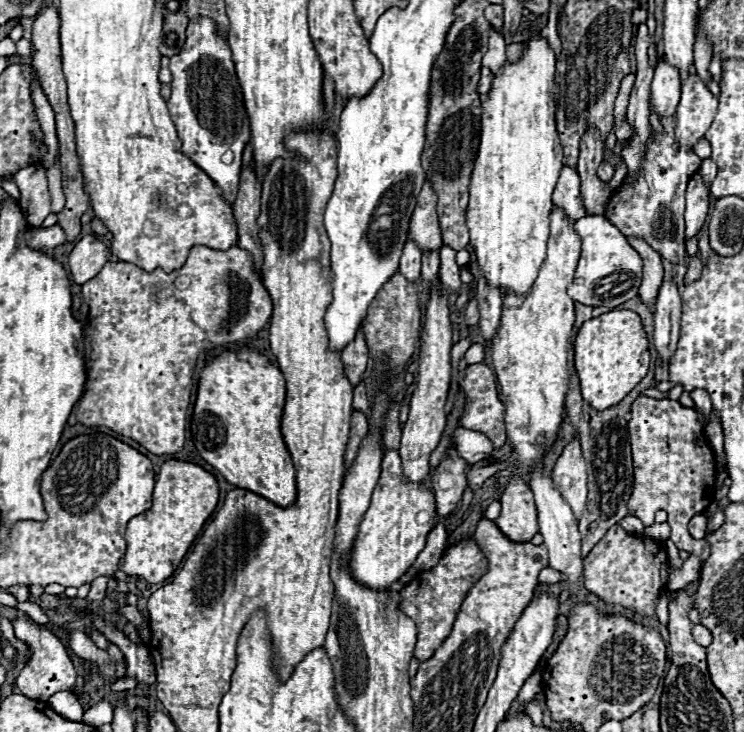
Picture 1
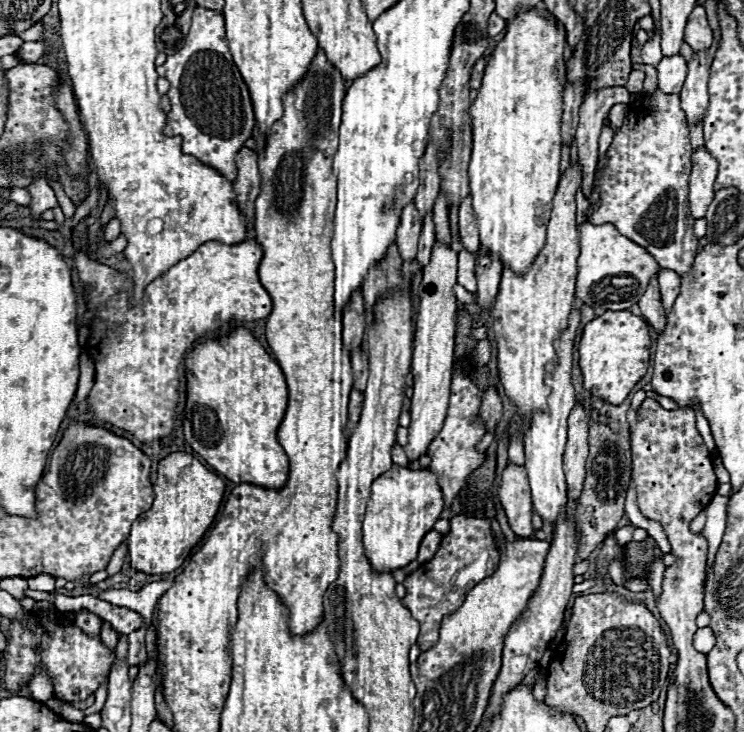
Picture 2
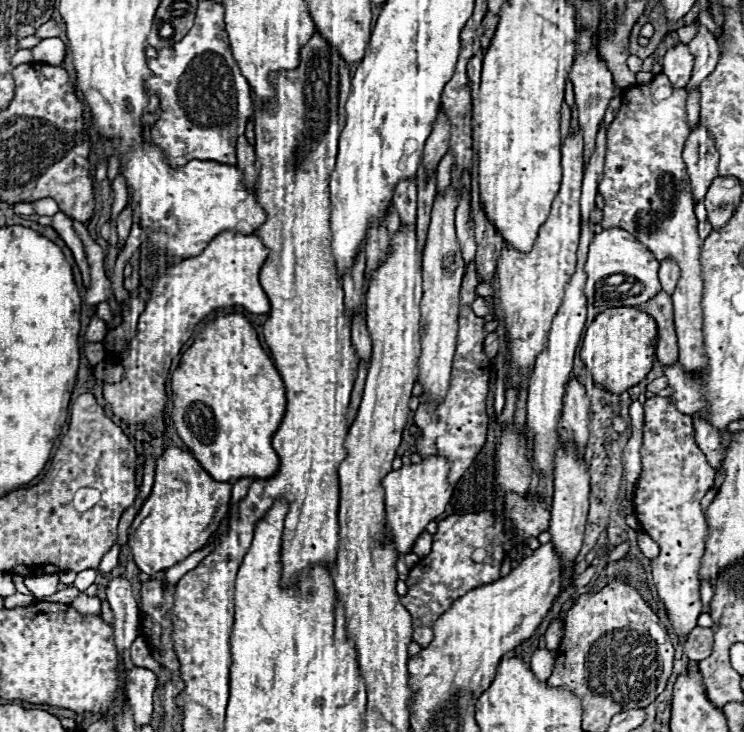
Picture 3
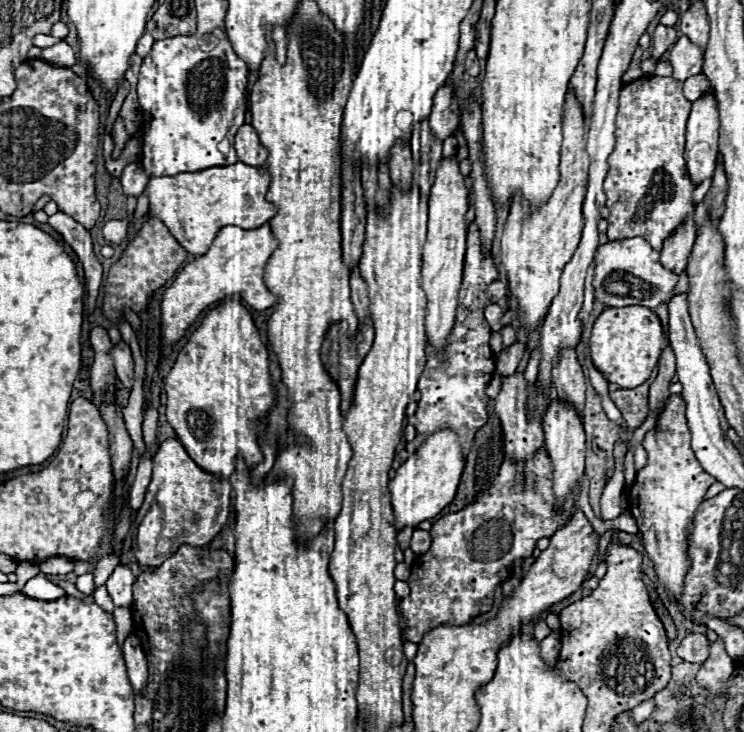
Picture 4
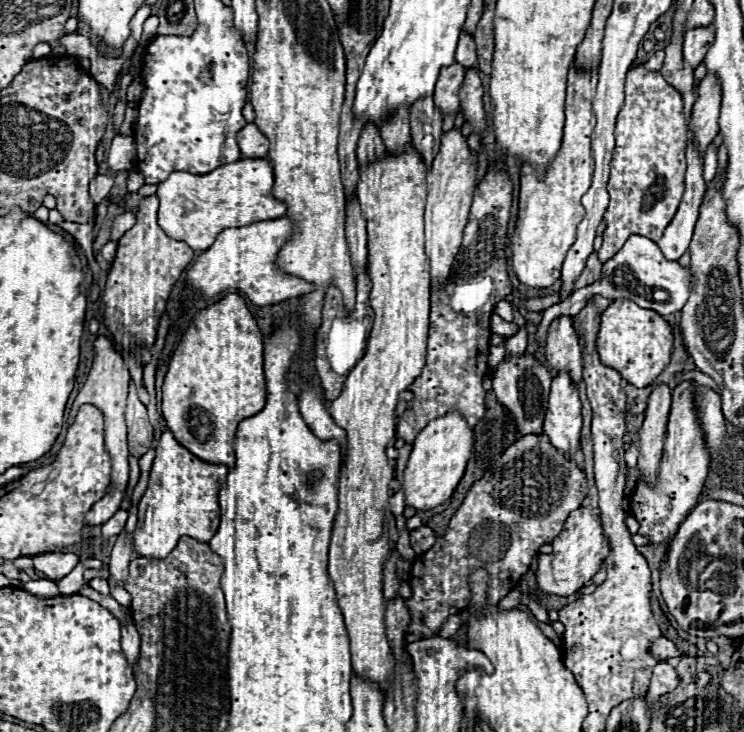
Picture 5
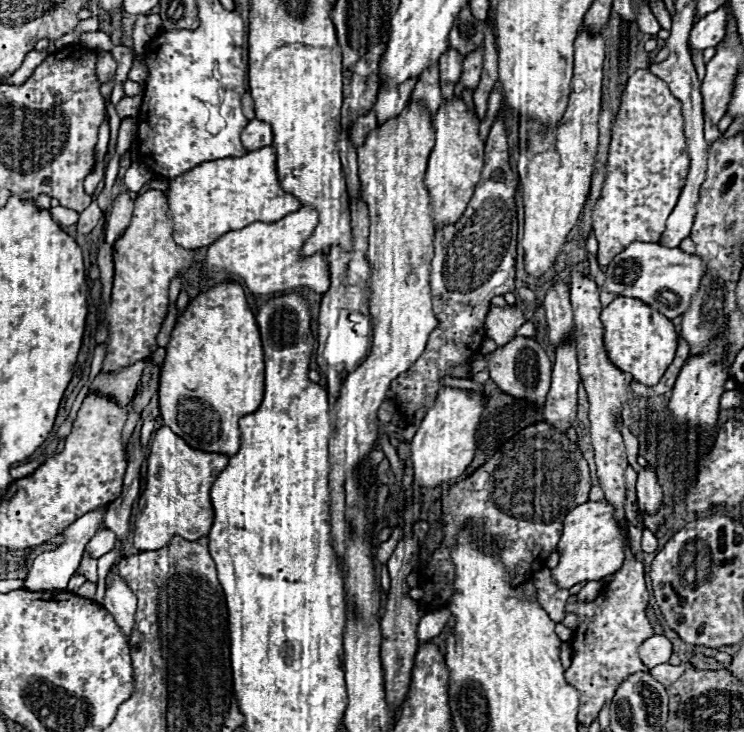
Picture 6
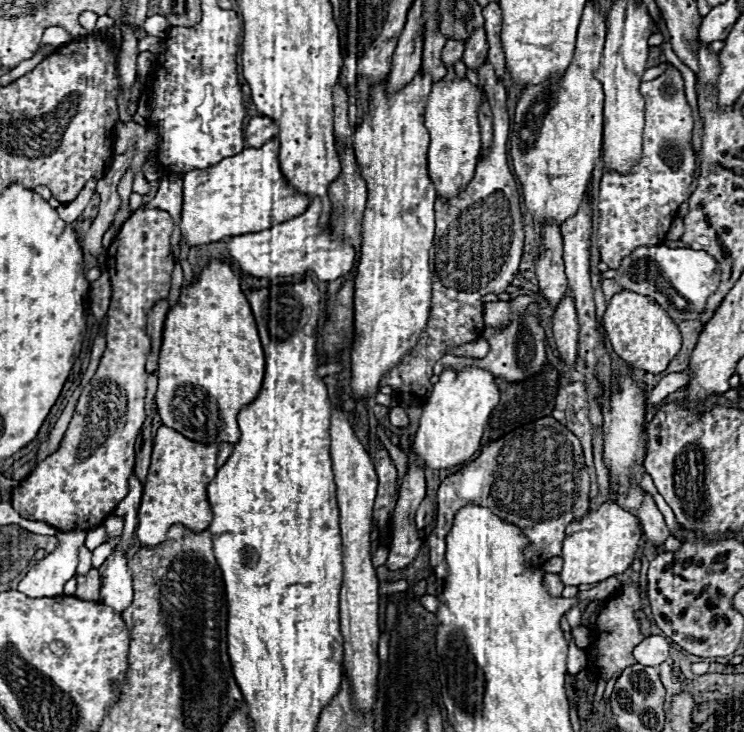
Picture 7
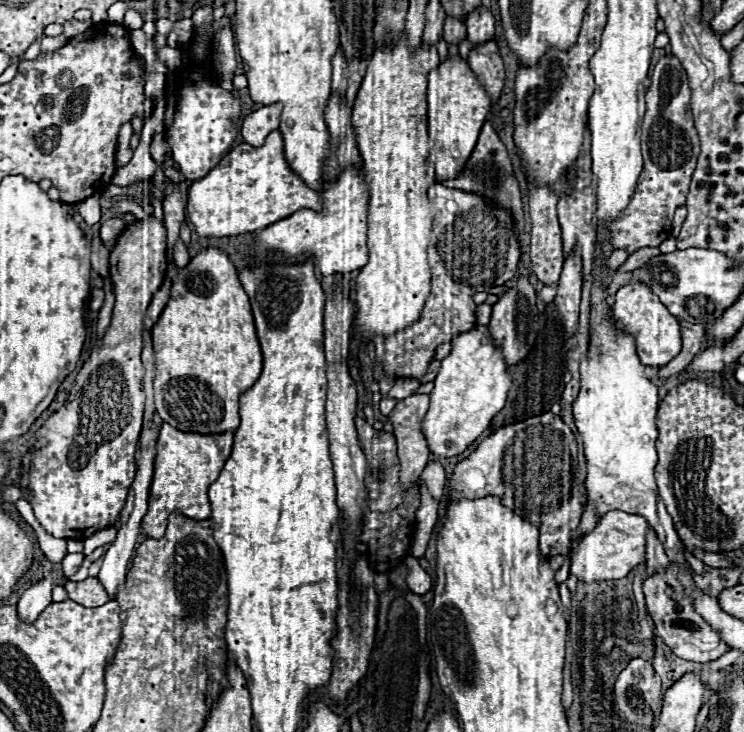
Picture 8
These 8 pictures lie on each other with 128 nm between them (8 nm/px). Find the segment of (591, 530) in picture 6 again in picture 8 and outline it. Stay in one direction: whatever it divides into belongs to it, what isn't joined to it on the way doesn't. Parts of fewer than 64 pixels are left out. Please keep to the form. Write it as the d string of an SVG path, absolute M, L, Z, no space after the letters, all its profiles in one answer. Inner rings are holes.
M610 510L606 512L596 528L584 536L580 536L574 554L572 554L572 564L570 564L570 574L576 576L580 582L592 584L598 580L618 580L630 574L630 570L644 562L646 554L646 530L648 522L644 516L638 514L628 514L622 510Z

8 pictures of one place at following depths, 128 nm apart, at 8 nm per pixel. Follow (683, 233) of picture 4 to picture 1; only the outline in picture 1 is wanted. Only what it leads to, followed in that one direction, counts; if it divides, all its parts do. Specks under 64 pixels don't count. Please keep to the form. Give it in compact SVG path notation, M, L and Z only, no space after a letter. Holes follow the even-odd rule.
M664 282L654 312L654 346L658 350L658 358L662 362L670 362L676 350L676 342L680 338L680 294L676 284Z

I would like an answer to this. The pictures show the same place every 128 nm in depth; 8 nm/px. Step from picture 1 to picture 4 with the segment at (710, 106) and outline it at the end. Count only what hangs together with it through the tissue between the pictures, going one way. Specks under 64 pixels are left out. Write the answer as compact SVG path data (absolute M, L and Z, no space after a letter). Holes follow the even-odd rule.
M696 2L688 8L688 12L684 12L682 16L682 22L680 22L680 28L682 32L692 40L696 42L696 46L702 48L702 52L706 52L706 46L708 46L708 32L710 32L710 22L708 22L708 16L706 16L706 8L702 2Z

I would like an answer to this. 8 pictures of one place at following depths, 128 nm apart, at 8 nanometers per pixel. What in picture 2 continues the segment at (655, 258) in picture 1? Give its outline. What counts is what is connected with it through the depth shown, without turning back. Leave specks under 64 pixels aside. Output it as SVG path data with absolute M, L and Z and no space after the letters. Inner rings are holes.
M652 276L652 282L644 290L644 294L640 296L638 306L642 310L642 316L656 328L658 334L662 334L666 328L666 316L664 316L664 308L660 302L660 288L658 288L656 276Z

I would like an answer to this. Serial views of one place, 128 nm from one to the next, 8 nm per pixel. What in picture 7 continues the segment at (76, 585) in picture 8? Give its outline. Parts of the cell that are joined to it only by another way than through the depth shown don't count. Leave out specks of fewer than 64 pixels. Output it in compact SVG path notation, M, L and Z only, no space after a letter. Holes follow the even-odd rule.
M90 570L84 576L76 576L78 578L78 590L76 590L76 598L80 600L90 600L90 602L98 602L100 600L100 576L98 570Z

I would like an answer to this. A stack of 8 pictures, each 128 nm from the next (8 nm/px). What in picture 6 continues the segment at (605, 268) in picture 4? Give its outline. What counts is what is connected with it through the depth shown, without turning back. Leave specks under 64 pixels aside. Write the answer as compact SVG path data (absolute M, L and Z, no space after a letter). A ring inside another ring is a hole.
M632 242L630 246L626 246L620 254L616 254L616 258L608 264L606 270L606 280L600 286L602 290L614 292L616 296L632 296L638 298L642 302L646 302L648 306L652 306L654 310L662 312L664 316L668 316L670 320L676 316L682 316L688 308L690 296L698 290L700 286L700 278L706 272L706 264L694 256L694 254L684 254L678 248L664 248L660 244L652 244L652 242ZM662 292L672 292L672 302L674 304L662 304L658 302L658 296Z

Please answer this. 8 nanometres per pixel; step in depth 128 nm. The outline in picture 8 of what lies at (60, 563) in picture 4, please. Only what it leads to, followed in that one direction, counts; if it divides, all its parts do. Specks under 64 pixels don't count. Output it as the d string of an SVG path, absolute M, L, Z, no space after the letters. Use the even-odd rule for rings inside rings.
M50 572L40 582L32 584L18 600L18 616L24 622L34 622L38 614L52 602L52 590L58 586L58 574Z

